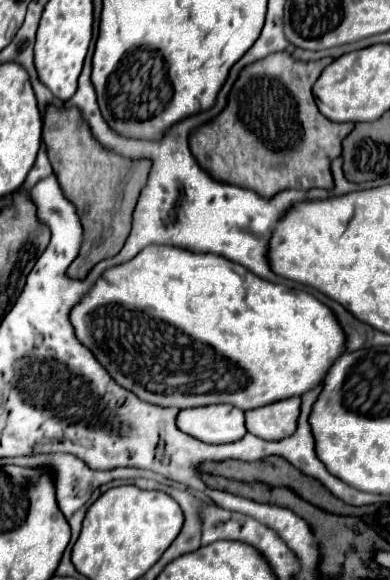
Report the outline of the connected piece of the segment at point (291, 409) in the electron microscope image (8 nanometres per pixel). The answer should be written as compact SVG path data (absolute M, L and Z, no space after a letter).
M292 397L292 401L280 401L280 405L266 405L264 409L246 413L246 429L266 441L280 441L296 431L298 415L300 399Z

